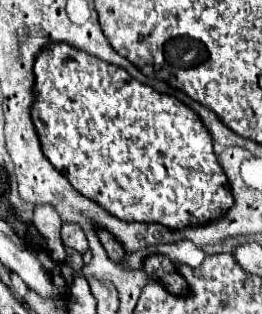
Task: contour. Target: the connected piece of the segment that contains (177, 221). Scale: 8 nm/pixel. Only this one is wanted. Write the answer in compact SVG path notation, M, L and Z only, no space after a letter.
M66 43L46 47L36 59L34 75L36 101L32 119L44 155L84 197L96 201L122 221L158 223L172 231L202 227L210 221L218 221L232 209L234 195L214 155L212 135L202 125L200 117L180 99L142 85L122 67L110 65Z

